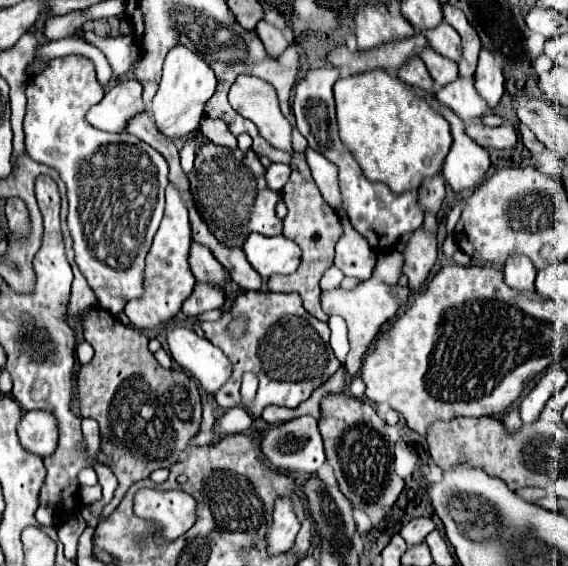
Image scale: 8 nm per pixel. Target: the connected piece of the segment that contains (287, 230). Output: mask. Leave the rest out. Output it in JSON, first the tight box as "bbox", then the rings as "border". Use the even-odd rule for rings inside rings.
{"bbox":[267,154,341,320],"border":[[[299,154],[299,162],[295,162],[295,166],[291,166],[291,170],[293,170],[291,178],[281,190],[281,198],[289,210],[287,216],[283,218],[283,236],[287,236],[295,244],[299,244],[299,248],[303,250],[303,262],[295,274],[271,276],[267,286],[271,292],[297,292],[309,314],[313,314],[317,320],[327,320],[327,314],[323,312],[321,302],[319,302],[321,300],[319,278],[323,276],[323,270],[327,270],[327,266],[331,266],[331,262],[333,262],[333,248],[341,234],[341,226],[339,226],[339,218],[337,218],[335,210],[331,206],[327,206],[327,202],[319,194],[319,188],[315,186],[313,178],[307,170],[307,164],[303,162],[303,154]]]}

